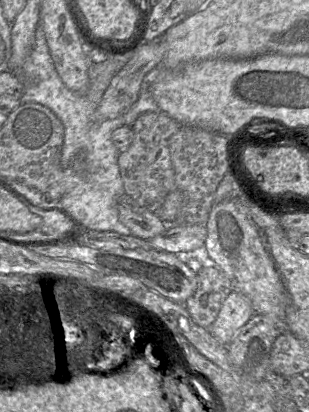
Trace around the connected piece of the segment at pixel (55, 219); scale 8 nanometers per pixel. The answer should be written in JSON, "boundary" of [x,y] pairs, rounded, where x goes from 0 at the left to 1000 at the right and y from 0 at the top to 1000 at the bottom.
{"boundary":[[[100,495],[84,498],[94,512],[126,524],[136,536],[129,551],[120,556],[87,563],[61,566],[74,580],[84,583],[146,583],[184,578],[233,551],[230,534],[194,512],[136,510]]]}

